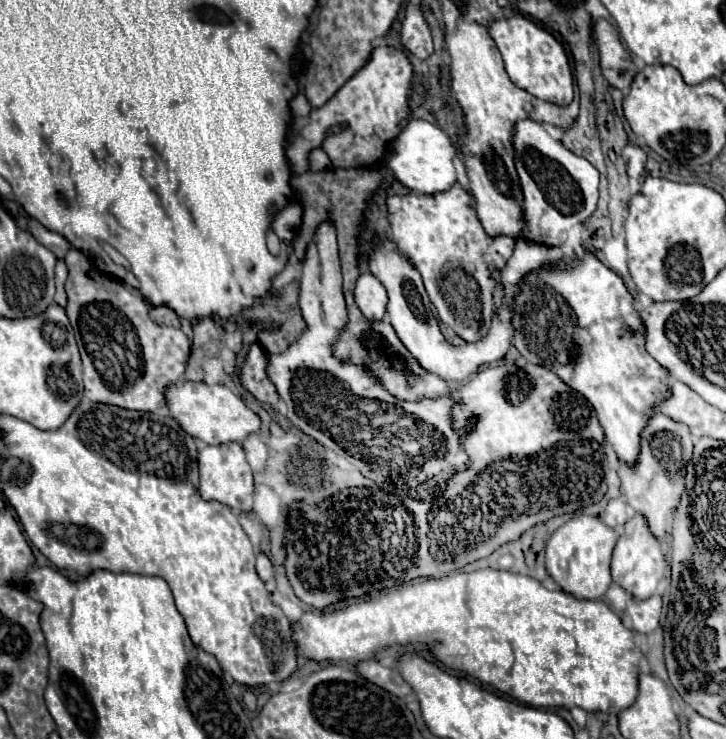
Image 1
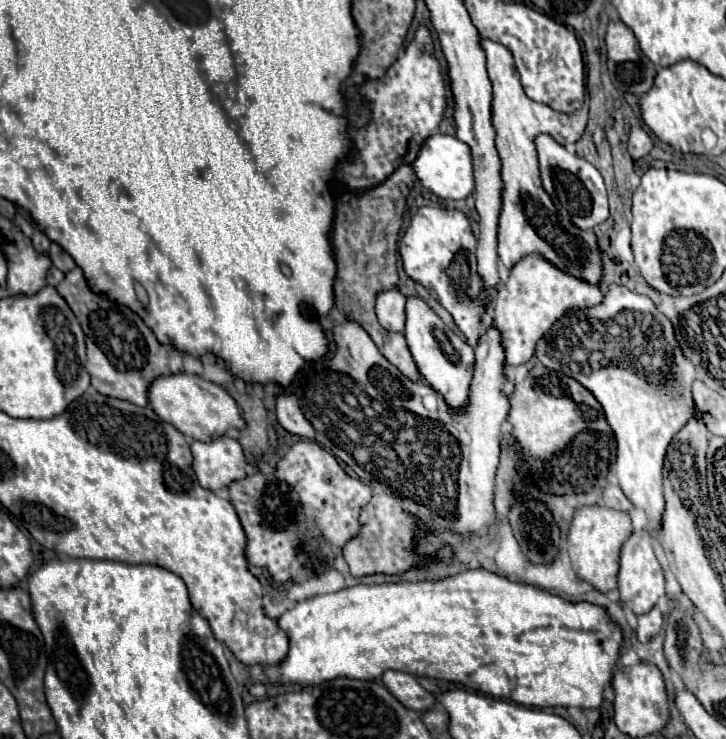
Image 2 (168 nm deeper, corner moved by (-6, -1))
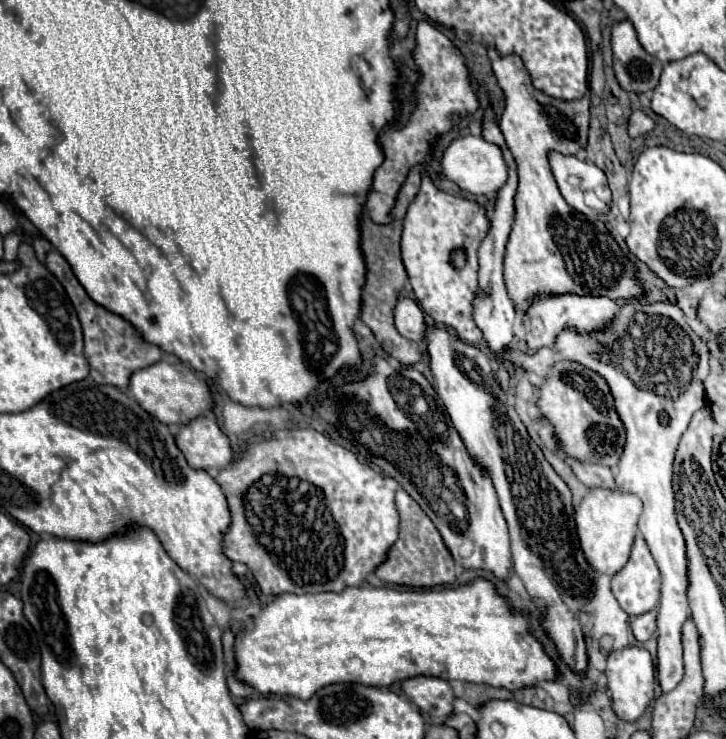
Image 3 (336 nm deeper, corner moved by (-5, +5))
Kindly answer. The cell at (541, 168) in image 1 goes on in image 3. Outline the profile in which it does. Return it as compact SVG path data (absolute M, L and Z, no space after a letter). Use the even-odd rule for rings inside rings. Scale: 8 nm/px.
M556 150L548 152L548 162L552 168L552 174L556 178L556 184L564 196L564 200L578 212L590 216L590 214L604 214L610 210L612 204L612 194L608 188L606 174L596 166L586 160L578 160L576 156L564 156ZM592 190L602 202L604 208L592 208L586 206L584 192Z

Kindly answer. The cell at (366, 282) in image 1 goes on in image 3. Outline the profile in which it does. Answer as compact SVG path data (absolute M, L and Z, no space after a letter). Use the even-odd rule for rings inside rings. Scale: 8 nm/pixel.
M400 298L394 306L394 324L398 332L414 342L420 342L424 338L424 312L418 308L418 304L412 298Z

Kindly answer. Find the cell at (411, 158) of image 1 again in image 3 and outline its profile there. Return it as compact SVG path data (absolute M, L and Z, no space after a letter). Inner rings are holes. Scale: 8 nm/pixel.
M462 136L450 142L450 146L442 152L442 174L456 182L460 186L460 190L470 192L470 194L494 194L504 182L506 182L506 164L502 158L500 148L496 148L494 144L488 144L484 138L478 136Z

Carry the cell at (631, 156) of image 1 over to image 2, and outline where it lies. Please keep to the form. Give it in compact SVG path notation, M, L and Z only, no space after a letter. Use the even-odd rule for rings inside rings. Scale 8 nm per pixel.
M639 126L631 128L631 132L629 132L629 154L631 154L631 158L639 160L641 156L649 154L651 148L653 148L651 136L643 128L639 128Z

